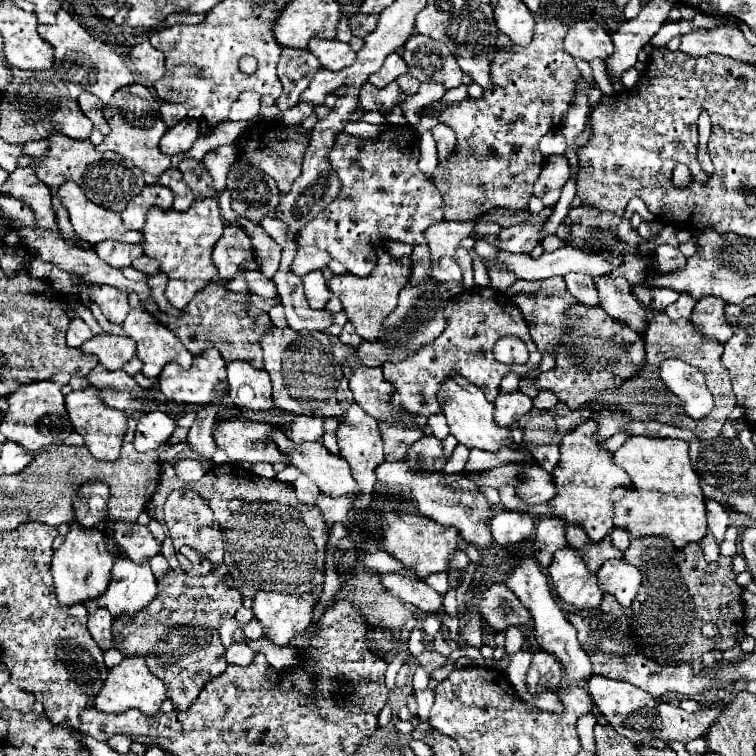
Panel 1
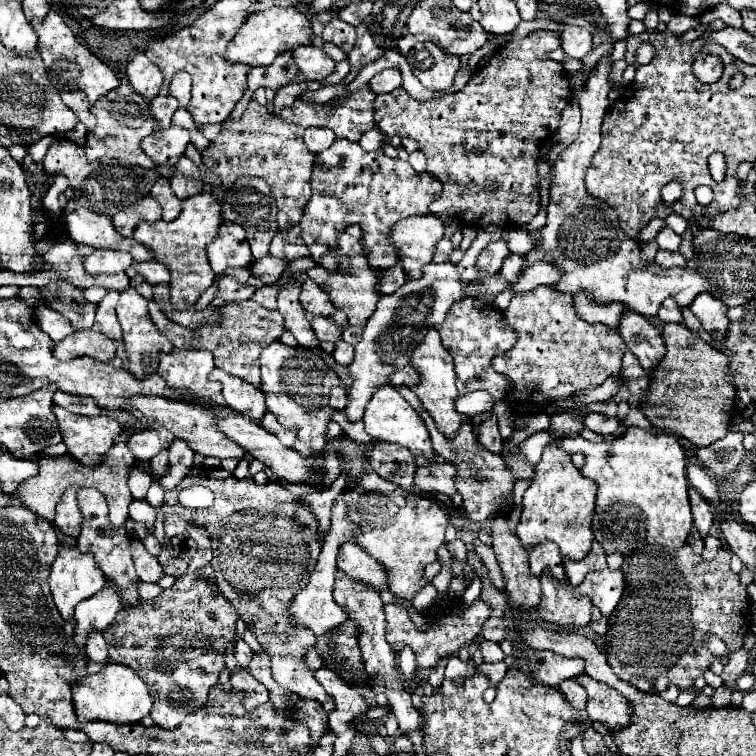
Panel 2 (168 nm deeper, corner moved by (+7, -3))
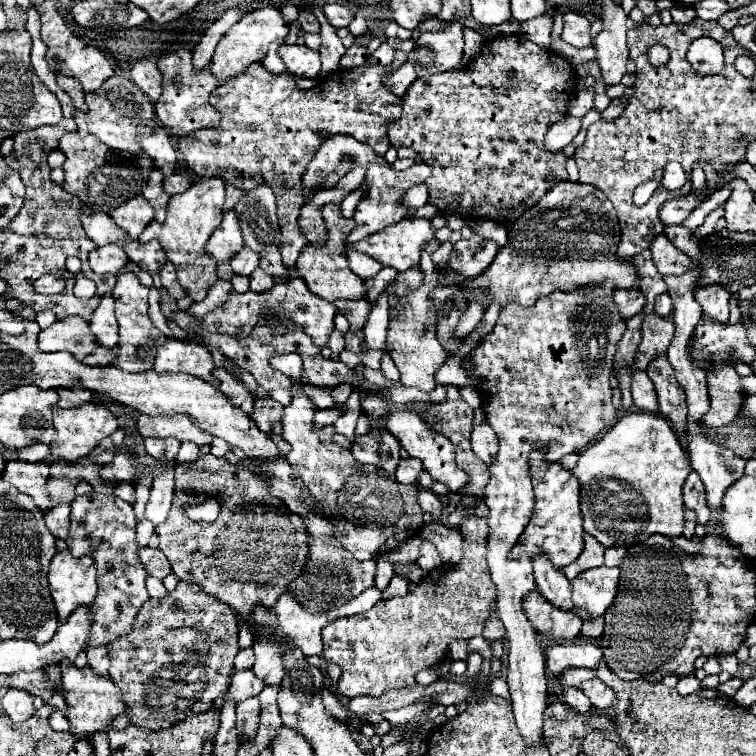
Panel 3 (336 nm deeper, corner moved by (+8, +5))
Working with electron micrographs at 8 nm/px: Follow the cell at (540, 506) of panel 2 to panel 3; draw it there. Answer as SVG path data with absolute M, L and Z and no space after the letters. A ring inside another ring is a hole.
M542 451L530 453L530 477L534 485L534 511L530 523L520 535L518 543L510 551L510 559L534 559L538 555L548 555L556 569L570 565L584 547L582 515L580 515L580 487L578 479L572 477L560 463L548 463L542 459Z

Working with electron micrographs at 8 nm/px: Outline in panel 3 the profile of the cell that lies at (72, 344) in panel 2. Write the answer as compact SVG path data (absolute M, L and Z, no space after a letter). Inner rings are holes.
M66 317L50 327L42 329L38 335L38 349L44 353L56 353L56 351L68 351L74 355L74 359L82 361L86 355L90 355L98 345L94 343L94 337L90 335L90 327L82 317Z

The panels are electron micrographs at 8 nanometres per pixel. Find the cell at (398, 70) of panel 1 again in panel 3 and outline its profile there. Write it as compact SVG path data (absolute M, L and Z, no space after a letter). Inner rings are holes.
M408 61L384 79L386 87L390 87L390 91L394 91L398 97L402 97L414 81L416 81L416 71L414 71L414 65Z

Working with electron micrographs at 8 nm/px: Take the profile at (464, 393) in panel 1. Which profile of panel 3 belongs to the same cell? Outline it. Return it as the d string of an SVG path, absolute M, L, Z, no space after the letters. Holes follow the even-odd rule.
M424 251L422 265L424 283L418 289L408 289L406 295L390 295L390 327L388 327L388 353L394 359L400 371L400 383L406 387L418 387L422 391L432 391L436 387L434 375L448 359L446 349L436 339L436 309L430 303L430 291L438 283L438 269L430 259L430 253Z

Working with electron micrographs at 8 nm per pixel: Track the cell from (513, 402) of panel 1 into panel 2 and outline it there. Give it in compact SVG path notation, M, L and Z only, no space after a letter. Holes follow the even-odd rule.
M491 415L487 421L483 421L477 429L477 437L479 441L485 445L487 451L491 453L501 453L503 447L503 439L499 435L499 425L497 425L497 417Z

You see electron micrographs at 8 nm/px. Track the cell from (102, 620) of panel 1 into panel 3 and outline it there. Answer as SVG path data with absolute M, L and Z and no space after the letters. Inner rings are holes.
M88 647L86 655L88 655L88 665L92 667L92 671L100 677L108 677L108 667L110 667L108 649L106 647Z

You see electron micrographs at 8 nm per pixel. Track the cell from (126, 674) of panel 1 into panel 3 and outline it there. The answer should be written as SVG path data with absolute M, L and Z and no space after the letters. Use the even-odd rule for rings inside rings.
M66 661L60 663L62 669L62 691L66 693L66 705L68 705L68 715L66 719L70 721L70 733L76 739L90 739L94 733L104 731L108 727L108 723L118 717L122 713L122 709L126 709L126 705L122 705L122 693L118 691L118 687L114 687L112 679L100 679L98 675L94 675L94 671L90 671L90 667L82 667L78 669L74 663Z

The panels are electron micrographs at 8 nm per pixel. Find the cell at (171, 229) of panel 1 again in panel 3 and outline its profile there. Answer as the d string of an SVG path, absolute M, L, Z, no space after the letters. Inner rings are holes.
M220 177L202 179L200 183L194 183L188 191L180 195L172 195L168 201L168 217L164 223L152 221L146 231L140 235L140 243L148 243L150 239L158 239L162 249L168 255L168 261L176 265L178 281L186 289L186 293L194 301L202 301L210 289L210 285L218 279L216 275L216 263L206 255L206 241L210 233L220 225L222 221L222 203L224 203L224 181Z

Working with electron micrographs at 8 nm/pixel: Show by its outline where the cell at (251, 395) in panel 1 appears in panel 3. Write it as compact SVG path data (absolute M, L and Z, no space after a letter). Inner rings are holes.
M224 367L214 369L214 377L220 379L218 389L230 399L230 403L234 403L234 407L240 407L242 411L246 411L246 415L250 415L250 411L254 409L254 407L252 407L254 397L248 393L246 385L240 383L238 379L234 379Z

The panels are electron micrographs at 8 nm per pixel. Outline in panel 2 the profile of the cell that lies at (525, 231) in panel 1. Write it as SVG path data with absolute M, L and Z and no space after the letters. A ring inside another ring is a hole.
M503 239L489 243L489 245L481 251L481 255L479 255L479 261L477 261L479 273L481 273L483 277L487 277L487 275L491 275L491 273L497 273L497 271L501 269L503 261L505 261L509 255L511 255L511 251L509 251L509 247L507 247L507 243L505 243Z

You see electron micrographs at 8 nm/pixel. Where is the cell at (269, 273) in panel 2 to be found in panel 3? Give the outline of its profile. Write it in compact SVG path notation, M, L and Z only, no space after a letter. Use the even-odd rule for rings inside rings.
M242 247L242 251L238 251L234 255L230 265L232 265L232 271L236 275L246 275L248 277L258 267L258 255L254 251L250 251L248 247Z

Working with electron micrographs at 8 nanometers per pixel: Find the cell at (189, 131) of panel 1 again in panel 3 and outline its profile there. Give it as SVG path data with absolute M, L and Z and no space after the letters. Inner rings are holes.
M154 129L148 135L142 135L140 139L140 147L142 151L152 159L154 167L160 169L164 175L170 175L176 167L178 161L178 151L170 139L170 135L166 135L162 129Z

